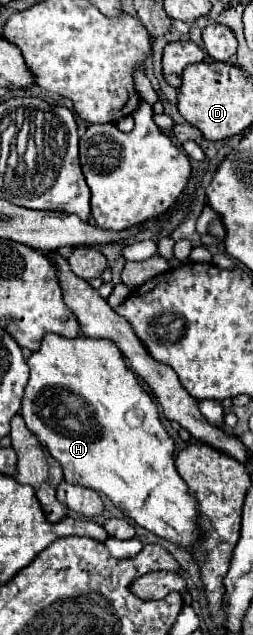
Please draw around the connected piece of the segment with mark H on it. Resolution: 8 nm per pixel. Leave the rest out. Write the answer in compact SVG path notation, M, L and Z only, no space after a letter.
M47 334L39 352L31 354L27 364L29 382L23 394L21 416L37 438L45 442L51 456L61 462L65 480L105 494L135 524L177 544L179 548L185 548L187 552L193 552L193 546L201 540L201 528L197 522L199 502L193 494L189 494L187 484L179 478L173 462L175 444L167 428L161 424L155 398L143 390L139 378L125 364L121 350L109 340L95 340L87 336L71 340Z

